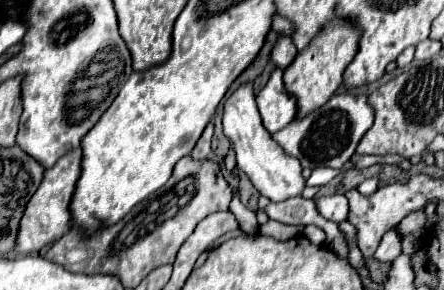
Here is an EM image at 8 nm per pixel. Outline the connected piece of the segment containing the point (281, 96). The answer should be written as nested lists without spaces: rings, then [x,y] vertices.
[[[275,69],[267,85],[257,95],[257,107],[263,119],[263,125],[269,133],[275,133],[289,125],[297,113],[297,101],[283,87],[283,69]]]

